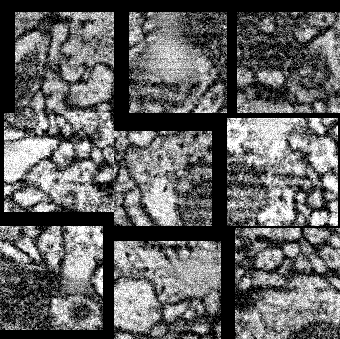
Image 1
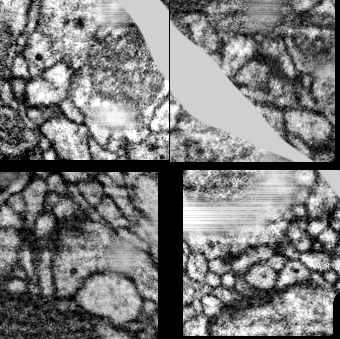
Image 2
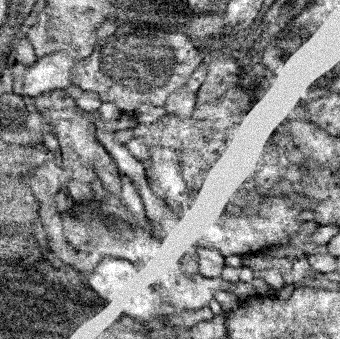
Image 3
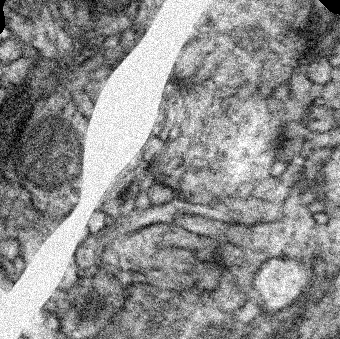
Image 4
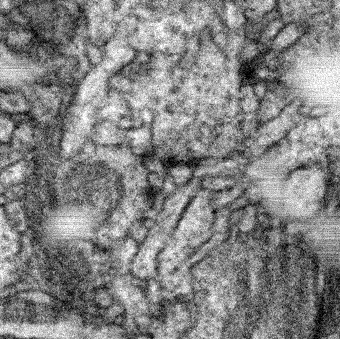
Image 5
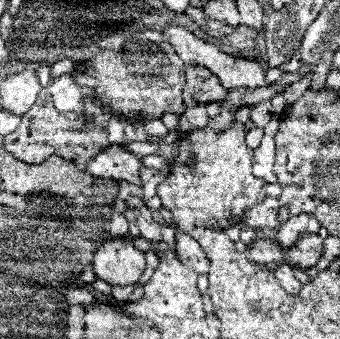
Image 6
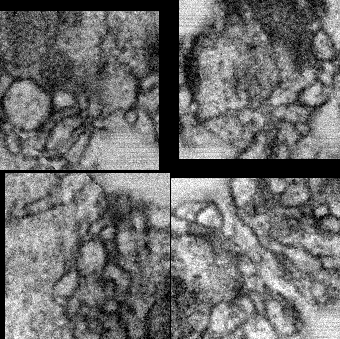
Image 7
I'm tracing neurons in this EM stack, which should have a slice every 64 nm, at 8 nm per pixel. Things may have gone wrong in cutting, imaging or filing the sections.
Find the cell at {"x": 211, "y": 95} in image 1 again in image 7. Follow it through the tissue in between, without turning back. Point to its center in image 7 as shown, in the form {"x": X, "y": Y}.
{"x": 193, "y": 134}

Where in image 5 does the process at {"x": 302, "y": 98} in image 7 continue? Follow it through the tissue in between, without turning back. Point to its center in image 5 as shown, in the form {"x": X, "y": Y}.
{"x": 14, "y": 173}

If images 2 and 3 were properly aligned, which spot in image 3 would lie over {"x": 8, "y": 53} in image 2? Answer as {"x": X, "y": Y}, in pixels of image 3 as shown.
{"x": 14, "y": 33}

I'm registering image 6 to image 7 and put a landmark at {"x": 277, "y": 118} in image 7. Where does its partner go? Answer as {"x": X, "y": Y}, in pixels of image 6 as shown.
{"x": 194, "y": 40}

